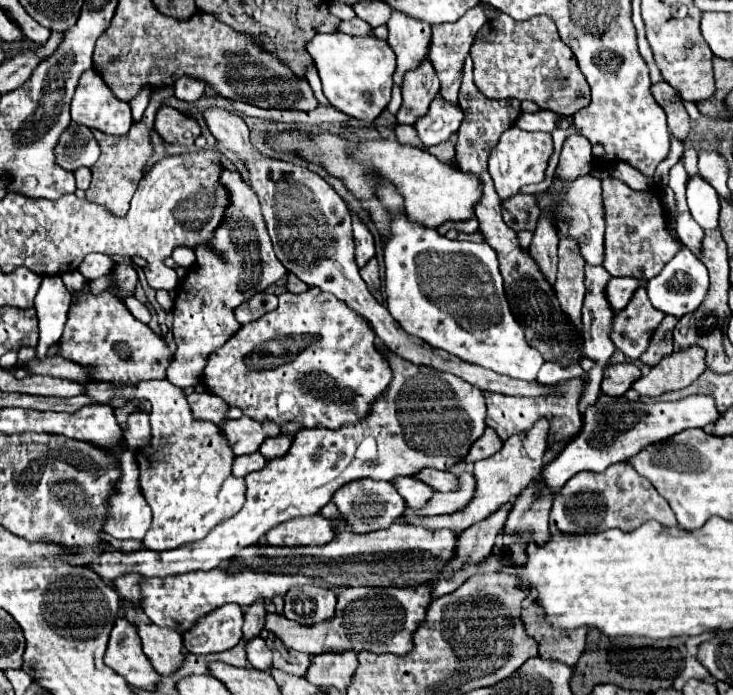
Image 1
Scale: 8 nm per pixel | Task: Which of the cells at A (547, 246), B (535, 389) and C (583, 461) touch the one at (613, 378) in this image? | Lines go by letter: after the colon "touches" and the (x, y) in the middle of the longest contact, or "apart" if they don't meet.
A: apart
B: apart
C: touches (610, 395)

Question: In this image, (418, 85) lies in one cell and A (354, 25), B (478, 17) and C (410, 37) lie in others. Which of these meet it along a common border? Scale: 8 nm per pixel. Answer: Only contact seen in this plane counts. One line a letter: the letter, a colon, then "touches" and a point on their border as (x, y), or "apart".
A: apart
B: touches (436, 73)
C: touches (412, 68)

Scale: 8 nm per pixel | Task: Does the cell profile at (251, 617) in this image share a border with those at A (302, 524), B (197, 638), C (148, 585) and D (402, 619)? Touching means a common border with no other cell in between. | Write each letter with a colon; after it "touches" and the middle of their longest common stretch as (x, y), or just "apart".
A: apart
B: touches (242, 625)
C: touches (255, 602)
D: touches (263, 619)

